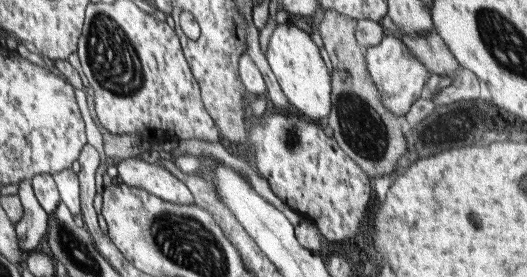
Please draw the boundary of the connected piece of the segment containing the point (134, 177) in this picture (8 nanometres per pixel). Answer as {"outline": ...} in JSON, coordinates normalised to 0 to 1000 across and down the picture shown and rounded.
{"outline":[[[249,567],[218,581],[218,603],[222,646],[241,675],[260,675],[268,690],[290,697],[294,711],[306,711],[306,726],[336,740],[370,733],[359,675],[302,588],[275,588],[264,567]]]}

